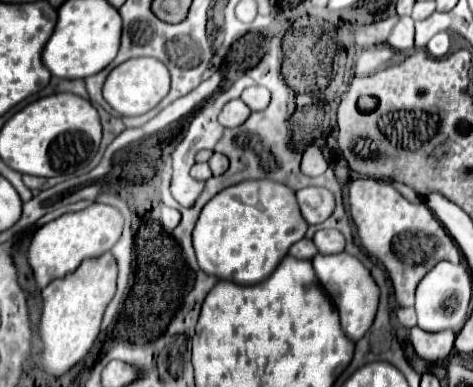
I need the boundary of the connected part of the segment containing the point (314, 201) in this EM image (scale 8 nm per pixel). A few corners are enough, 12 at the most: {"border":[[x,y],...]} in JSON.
{"border":[[303,188],[295,196],[307,224],[321,224],[333,212],[333,194]]}

